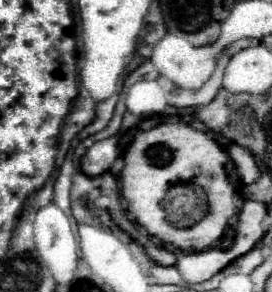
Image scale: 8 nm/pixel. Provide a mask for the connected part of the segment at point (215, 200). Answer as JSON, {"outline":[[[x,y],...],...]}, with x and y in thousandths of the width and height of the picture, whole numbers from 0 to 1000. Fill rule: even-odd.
{"outline":[[[673,414],[603,418],[540,452],[504,452],[456,521],[460,568],[445,589],[445,671],[467,692],[467,719],[518,774],[533,774],[555,808],[577,808],[607,836],[629,836],[680,863],[761,856],[790,842],[813,822],[842,747],[871,726],[864,644],[842,623],[827,582],[842,534],[798,500],[783,473],[702,435]],[[688,623],[724,630],[761,658],[768,726],[761,747],[746,747],[717,774],[665,788],[614,760],[614,733],[592,712],[592,685],[629,637]]]}

